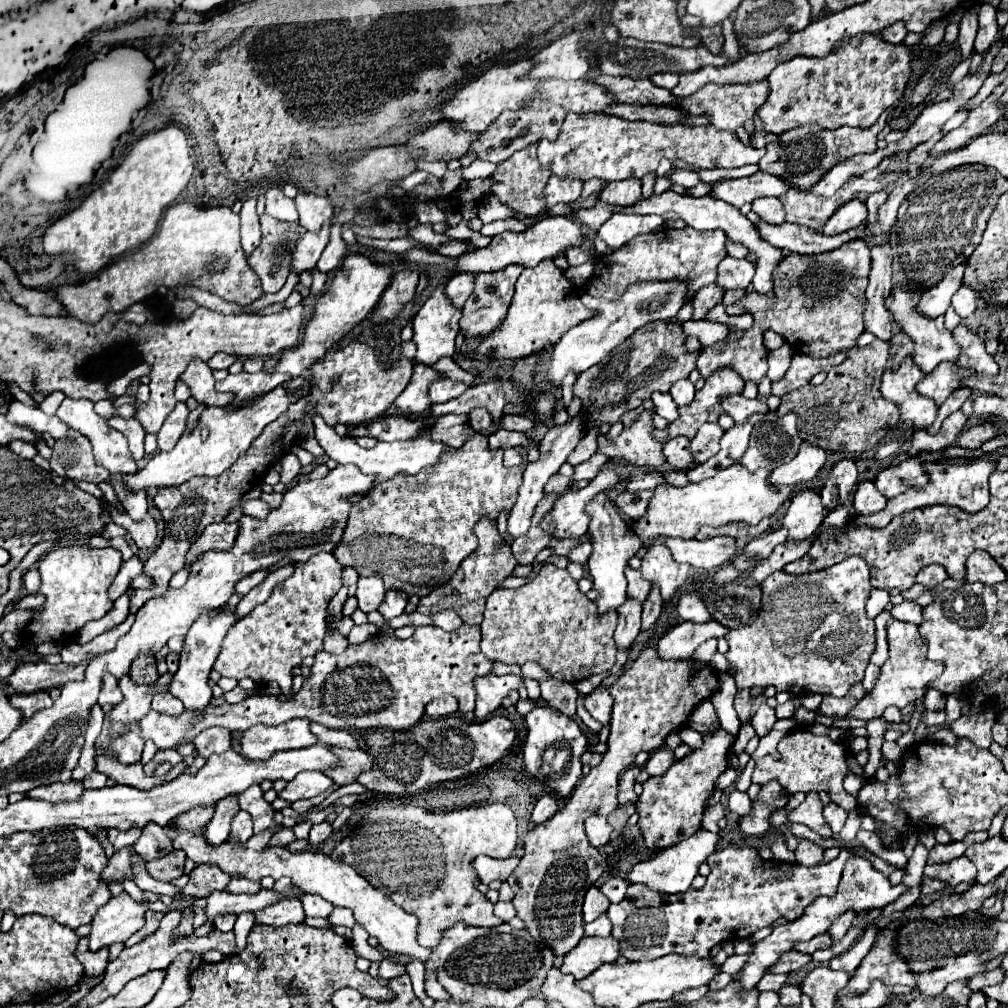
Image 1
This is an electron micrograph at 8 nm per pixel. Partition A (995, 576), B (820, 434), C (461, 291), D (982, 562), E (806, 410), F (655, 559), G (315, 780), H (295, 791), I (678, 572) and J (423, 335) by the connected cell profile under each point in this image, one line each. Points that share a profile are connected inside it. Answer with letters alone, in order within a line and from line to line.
A D
B E
C
F I
G H
J

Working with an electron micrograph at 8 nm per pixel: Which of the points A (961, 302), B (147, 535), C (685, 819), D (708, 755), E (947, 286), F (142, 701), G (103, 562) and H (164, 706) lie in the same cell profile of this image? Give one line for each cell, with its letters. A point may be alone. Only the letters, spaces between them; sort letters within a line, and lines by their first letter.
A
B
C D
E
F
G
H

